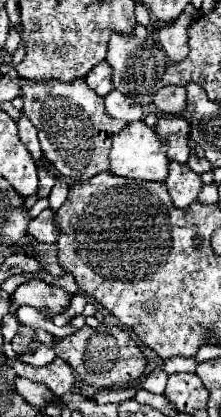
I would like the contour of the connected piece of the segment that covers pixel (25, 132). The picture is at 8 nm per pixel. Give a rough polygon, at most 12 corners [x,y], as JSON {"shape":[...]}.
{"shape":[[22,113],[16,121],[20,141],[34,161],[46,161],[38,145],[36,127]]}

